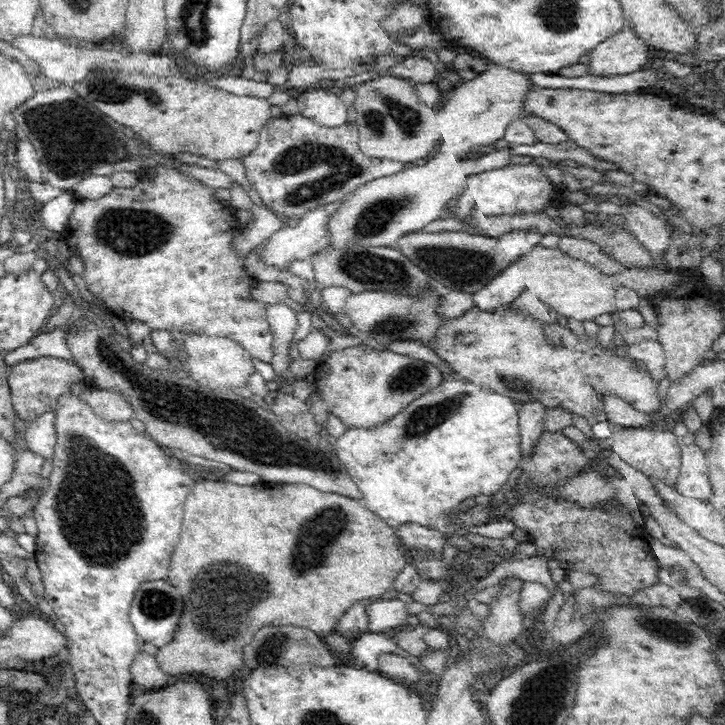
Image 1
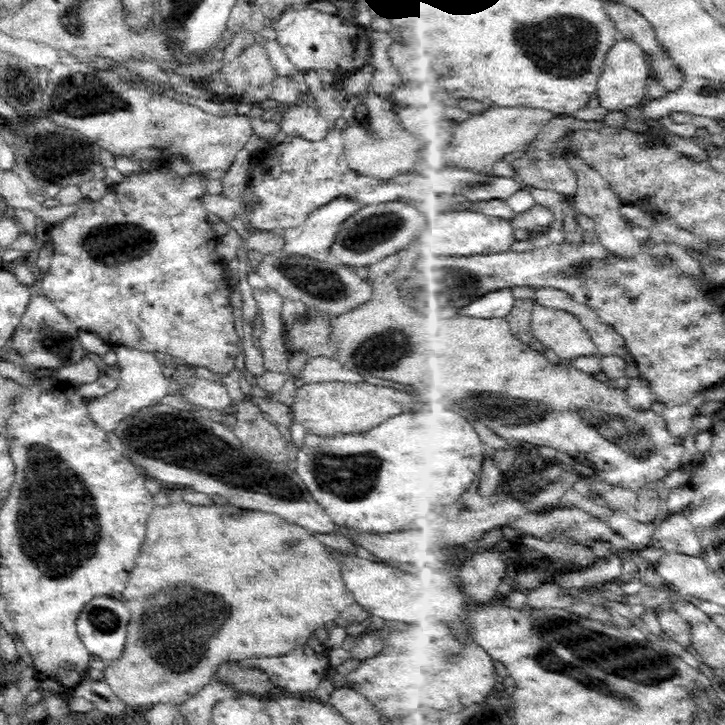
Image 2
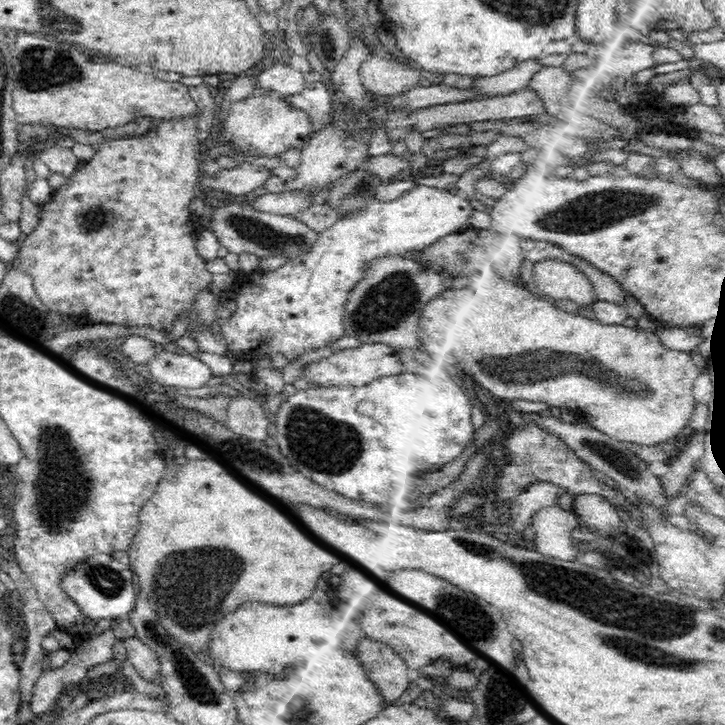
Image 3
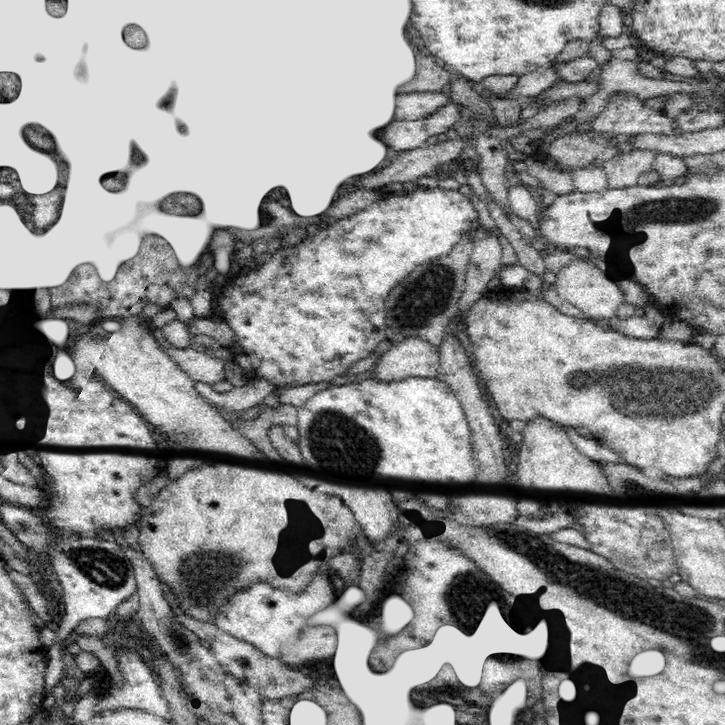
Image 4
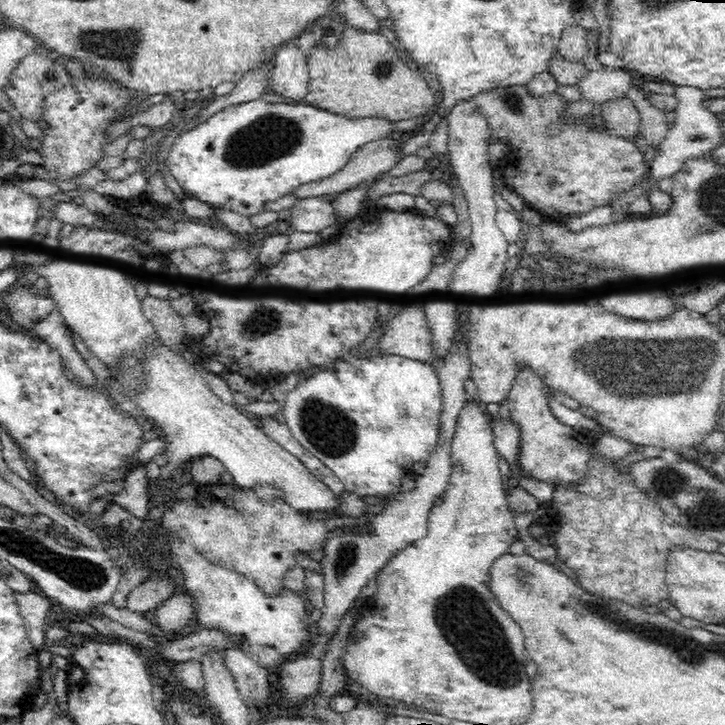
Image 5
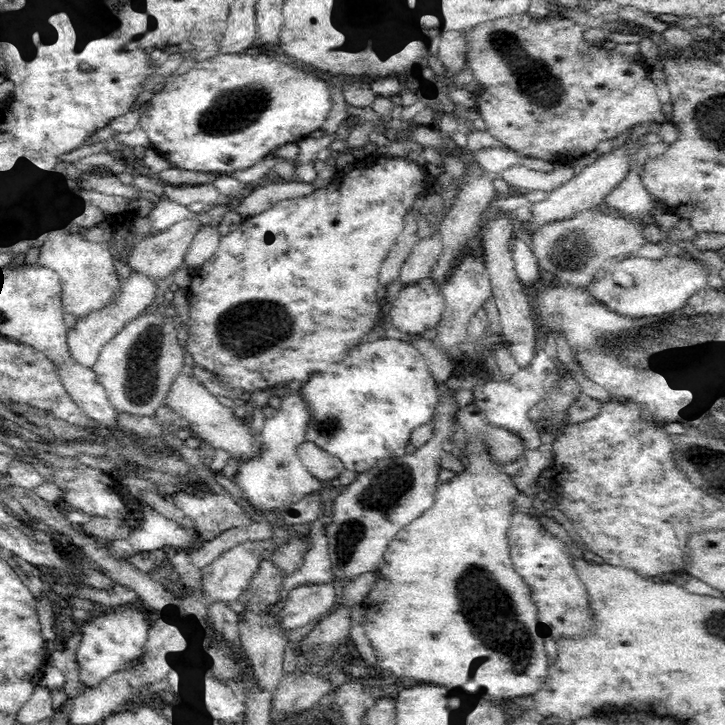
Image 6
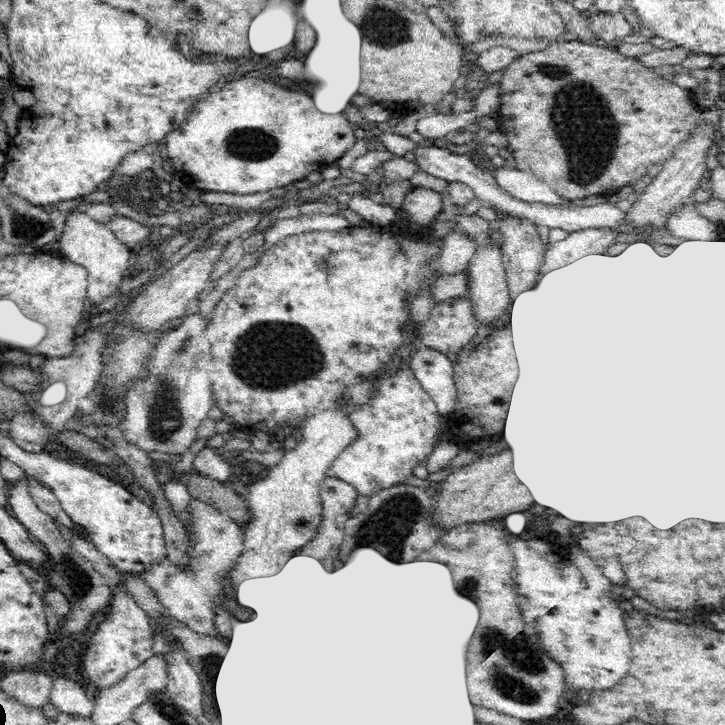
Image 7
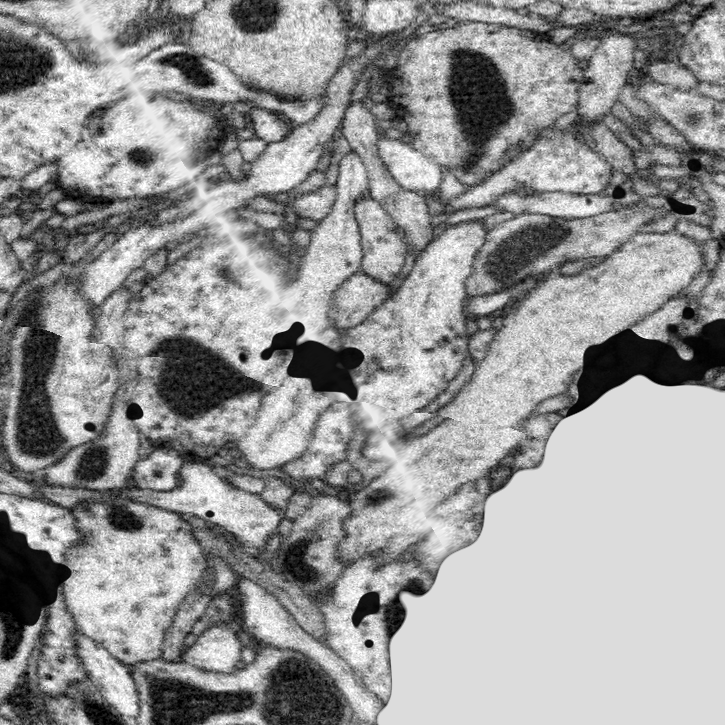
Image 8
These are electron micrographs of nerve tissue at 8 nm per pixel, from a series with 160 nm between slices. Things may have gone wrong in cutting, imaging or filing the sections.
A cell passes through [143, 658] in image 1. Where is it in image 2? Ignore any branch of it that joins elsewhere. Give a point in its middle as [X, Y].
[99, 695]

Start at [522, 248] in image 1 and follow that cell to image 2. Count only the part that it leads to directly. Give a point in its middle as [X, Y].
[497, 304]

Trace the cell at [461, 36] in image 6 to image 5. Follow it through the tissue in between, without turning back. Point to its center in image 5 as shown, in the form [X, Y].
[475, 279]

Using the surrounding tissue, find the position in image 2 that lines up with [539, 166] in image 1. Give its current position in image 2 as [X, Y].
[535, 209]

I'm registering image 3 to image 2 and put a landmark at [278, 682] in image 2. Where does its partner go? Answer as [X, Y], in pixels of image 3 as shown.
[302, 633]

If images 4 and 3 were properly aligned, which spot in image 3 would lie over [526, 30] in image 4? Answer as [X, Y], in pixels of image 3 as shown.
[493, 30]

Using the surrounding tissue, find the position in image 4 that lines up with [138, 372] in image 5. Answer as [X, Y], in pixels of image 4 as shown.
[144, 395]

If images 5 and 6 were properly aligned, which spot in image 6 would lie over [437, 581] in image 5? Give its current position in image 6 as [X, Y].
[453, 551]

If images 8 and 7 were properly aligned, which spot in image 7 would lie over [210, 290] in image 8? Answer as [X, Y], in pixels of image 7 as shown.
[299, 285]

